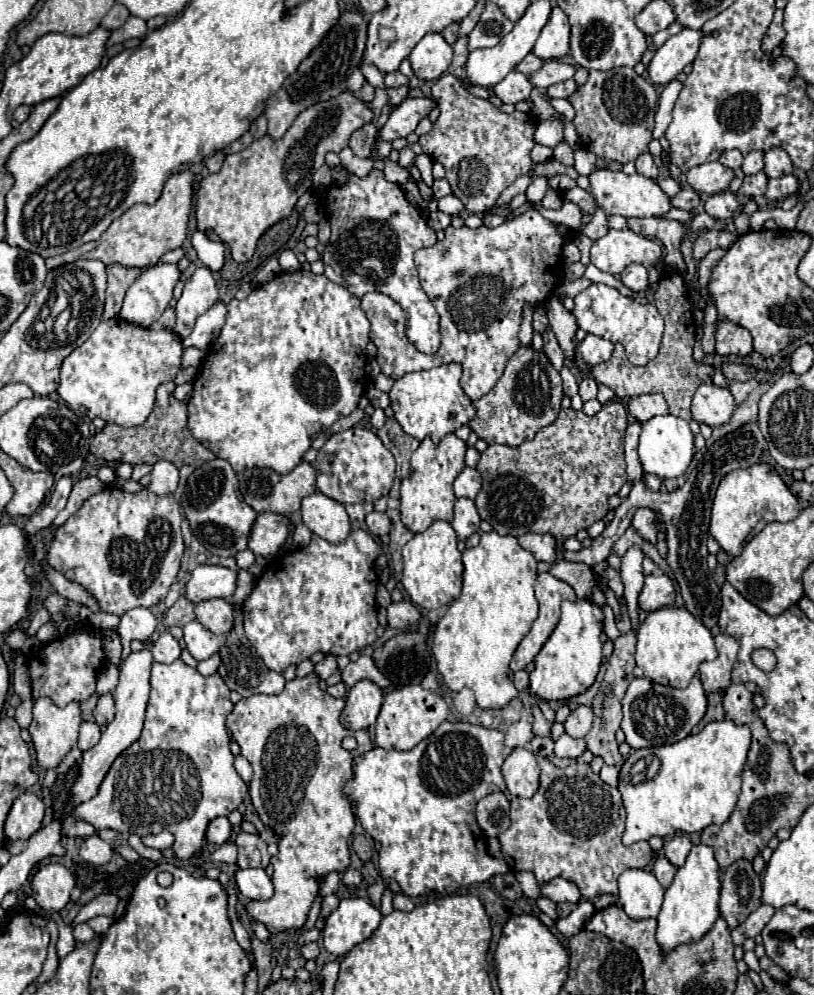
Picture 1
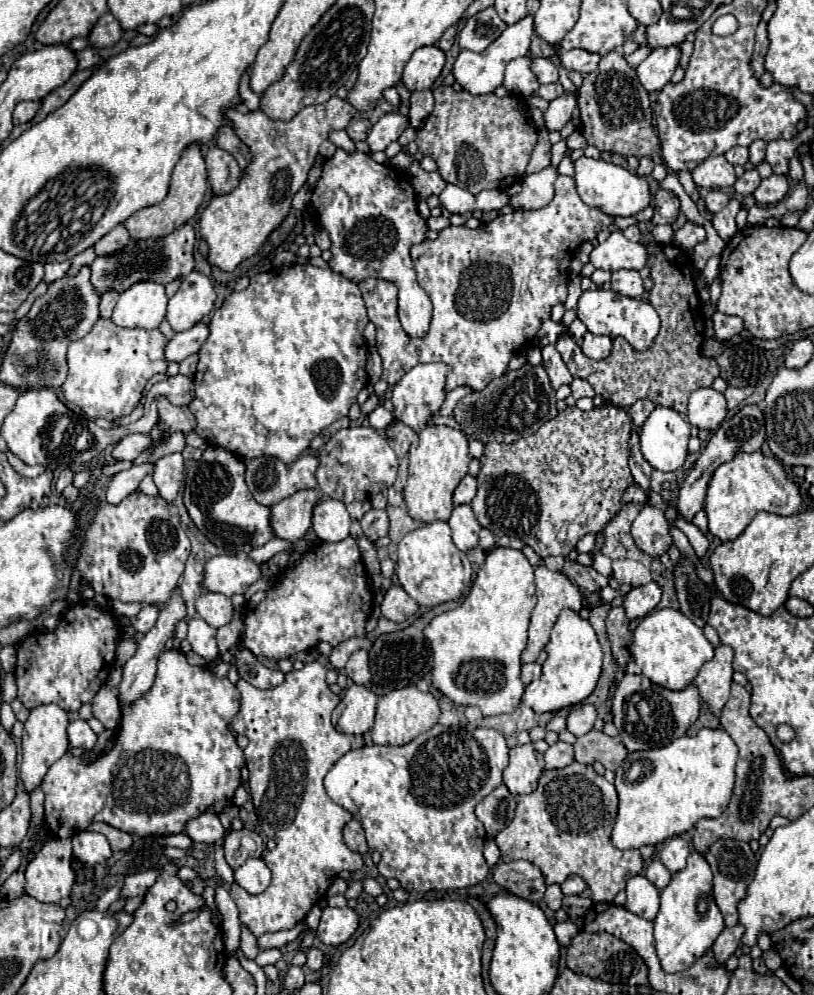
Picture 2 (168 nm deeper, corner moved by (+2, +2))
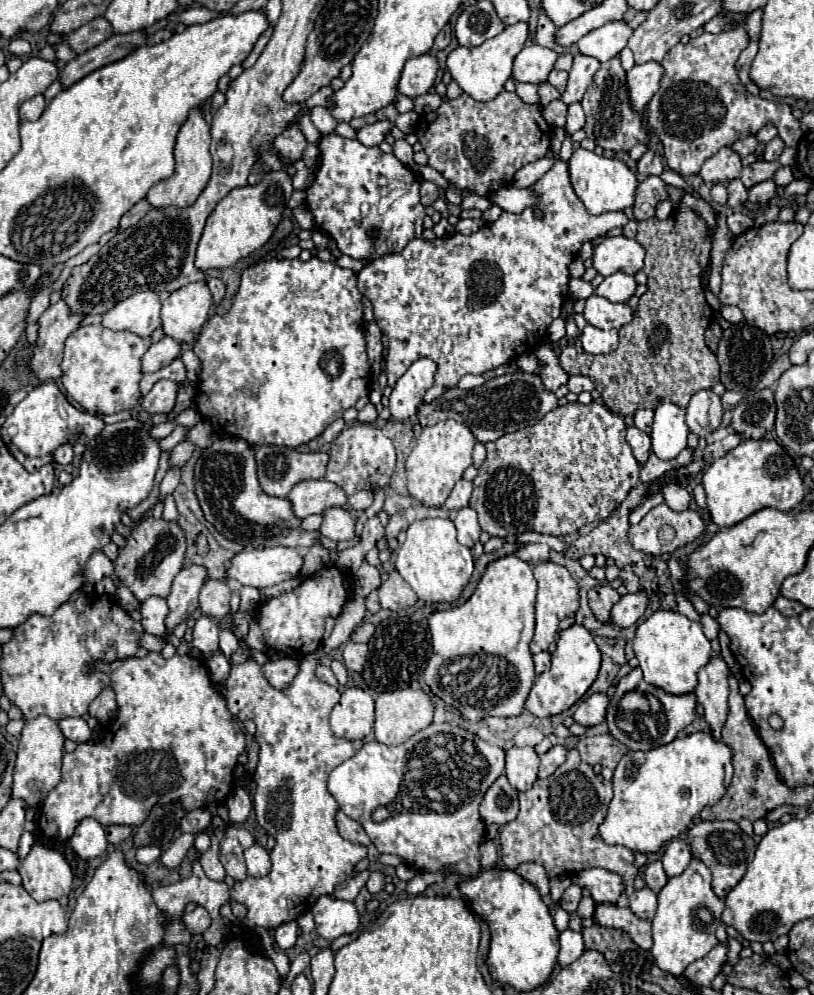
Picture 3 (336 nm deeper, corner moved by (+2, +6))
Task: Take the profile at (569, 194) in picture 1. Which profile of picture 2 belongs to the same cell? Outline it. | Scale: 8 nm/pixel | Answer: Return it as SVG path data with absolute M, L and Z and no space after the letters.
M559 176L559 178L557 178L555 198L553 198L547 206L543 206L543 208L539 208L539 210L513 212L513 214L507 214L507 216L497 216L493 222L483 224L483 226L479 226L479 228L475 228L475 230L471 230L471 228L467 228L467 226L447 226L445 230L439 232L439 238L437 238L437 240L431 240L431 242L425 240L425 242L417 244L417 246L415 246L415 252L413 252L413 266L415 266L415 270L417 270L417 282L421 284L421 288L429 294L431 302L433 302L433 320L431 320L429 334L427 334L425 338L409 338L409 336L405 334L405 330L399 330L399 318L397 318L397 288L395 288L391 282L383 282L383 280L369 278L369 280L365 280L365 282L359 284L361 294L363 294L363 300L365 300L365 304L367 304L369 320L371 320L371 322L375 324L375 328L377 328L377 350L379 350L381 360L383 360L383 376L381 376L381 378L383 378L387 384L393 386L395 382L401 380L401 376L403 376L409 368L413 368L413 366L417 366L417 364L421 364L421 362L445 362L445 364L451 366L451 374L449 374L449 382L447 382L447 390L449 390L449 392L451 392L453 388L457 388L457 386L469 386L471 390L481 392L491 380L501 378L501 376L507 372L507 366L509 366L511 358L517 354L517 350L519 350L523 344L529 344L529 342L535 338L541 320L543 320L543 318L549 318L549 316L551 316L551 308L553 308L557 302L563 302L563 300L567 298L569 264L571 264L571 260L573 260L573 254L575 254L577 246L579 246L581 242L593 240L593 238L599 234L599 230L601 230L603 226L609 226L611 222L613 222L613 216L603 214L599 208L587 206L587 204L579 198L573 178L569 178L569 176Z

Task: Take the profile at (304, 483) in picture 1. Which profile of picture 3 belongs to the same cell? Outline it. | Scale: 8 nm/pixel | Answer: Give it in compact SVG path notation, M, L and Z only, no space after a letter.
M261 446L255 454L261 488L269 496L281 498L285 498L297 482L323 478L329 462L327 452L297 452L295 448L283 446Z

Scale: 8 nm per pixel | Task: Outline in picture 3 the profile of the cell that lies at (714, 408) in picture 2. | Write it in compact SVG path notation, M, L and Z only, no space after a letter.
M699 390L693 394L689 406L687 406L687 426L689 432L697 434L699 438L709 436L723 418L723 408L721 408L721 398L713 394L711 390Z

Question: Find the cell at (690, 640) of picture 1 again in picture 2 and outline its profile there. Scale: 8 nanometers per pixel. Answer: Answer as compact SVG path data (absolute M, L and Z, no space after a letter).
M653 610L637 624L633 632L633 660L641 668L643 676L669 690L683 690L689 686L699 668L711 658L713 646L705 638L703 630L697 628L681 610Z

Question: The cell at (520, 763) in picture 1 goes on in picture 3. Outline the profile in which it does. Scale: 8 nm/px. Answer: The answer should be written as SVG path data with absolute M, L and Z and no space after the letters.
M509 748L507 750L507 768L505 776L509 778L511 786L517 790L529 790L537 780L539 770L539 756L533 748Z

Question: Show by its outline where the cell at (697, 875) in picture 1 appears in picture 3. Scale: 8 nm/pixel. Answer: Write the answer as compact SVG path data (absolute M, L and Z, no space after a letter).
M691 860L681 876L671 878L659 892L659 906L653 918L653 946L651 954L657 966L673 976L681 976L683 970L709 954L719 944L715 930L721 924L721 912L725 902L715 896L711 888L711 872L701 860Z

